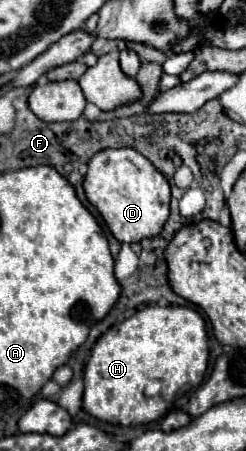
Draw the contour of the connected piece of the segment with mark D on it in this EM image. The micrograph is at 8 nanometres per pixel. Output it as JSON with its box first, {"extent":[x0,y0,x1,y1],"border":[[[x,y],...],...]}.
{"extent":[84,147,170,243],"border":[[[132,147],[104,149],[96,153],[88,163],[84,191],[120,243],[136,243],[146,237],[156,237],[170,213],[168,179]]]}

